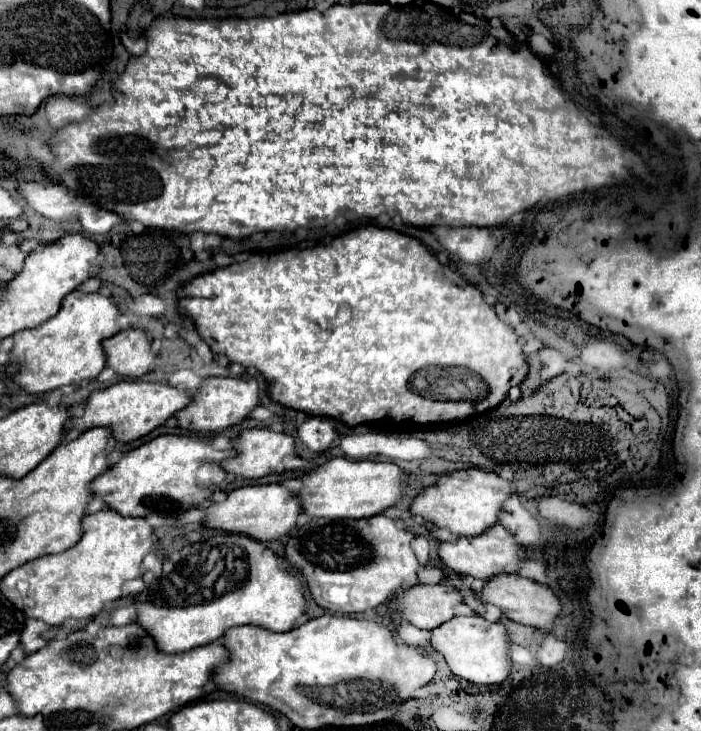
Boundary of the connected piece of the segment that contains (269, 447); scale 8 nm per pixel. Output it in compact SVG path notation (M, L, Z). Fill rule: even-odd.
M247 429L235 439L237 457L223 463L225 471L245 479L261 479L263 475L283 473L283 457L295 455L293 437L271 429Z

